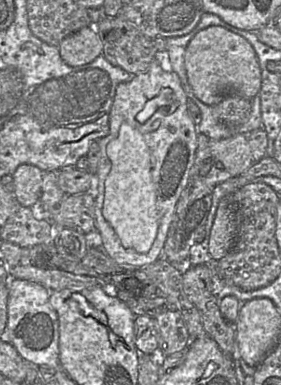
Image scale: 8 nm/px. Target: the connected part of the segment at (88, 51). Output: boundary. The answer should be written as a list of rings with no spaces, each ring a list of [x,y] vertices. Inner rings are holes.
[[[94,24],[80,28],[58,45],[63,61],[73,67],[92,62],[102,54],[103,44]]]

